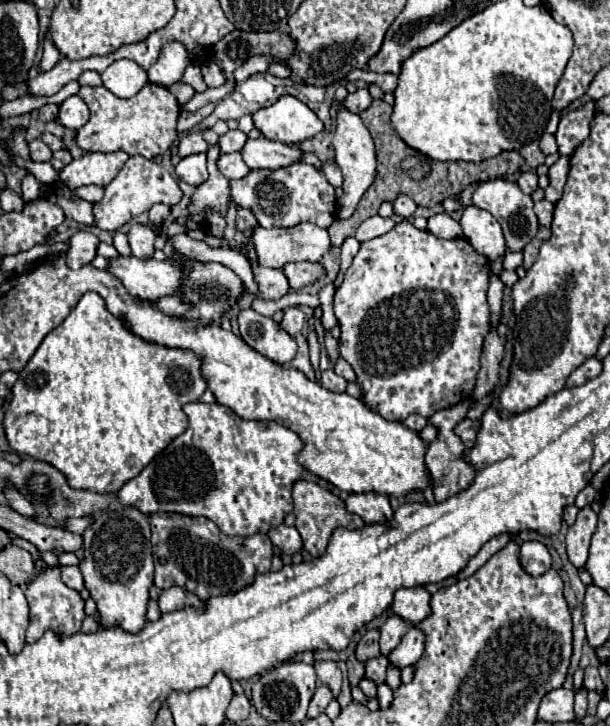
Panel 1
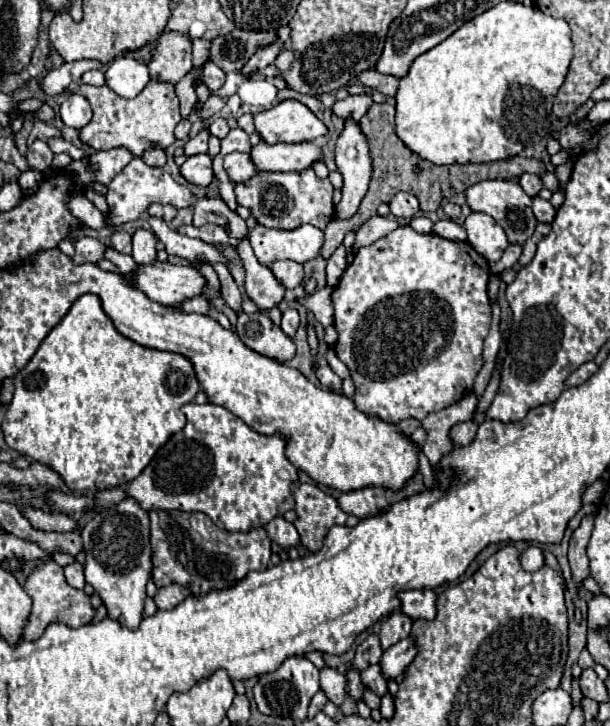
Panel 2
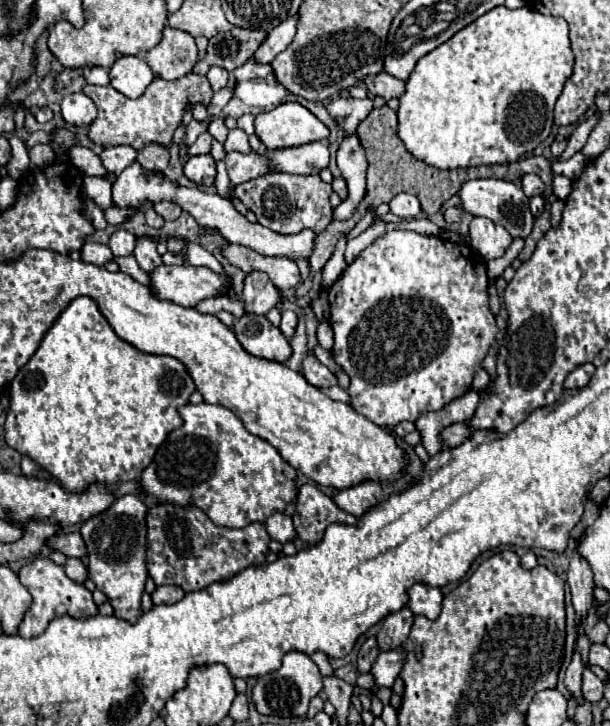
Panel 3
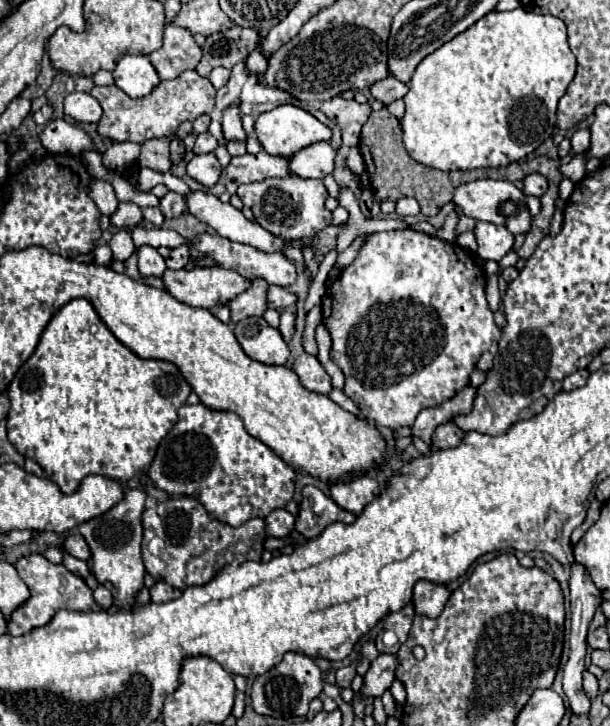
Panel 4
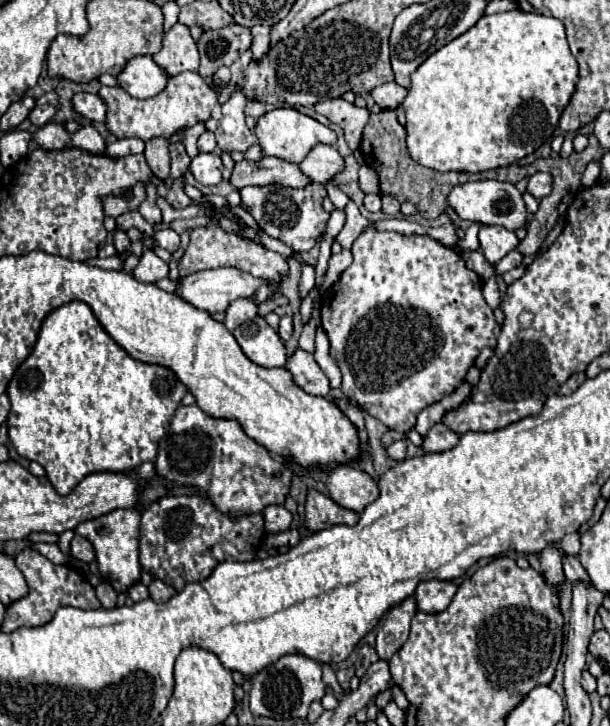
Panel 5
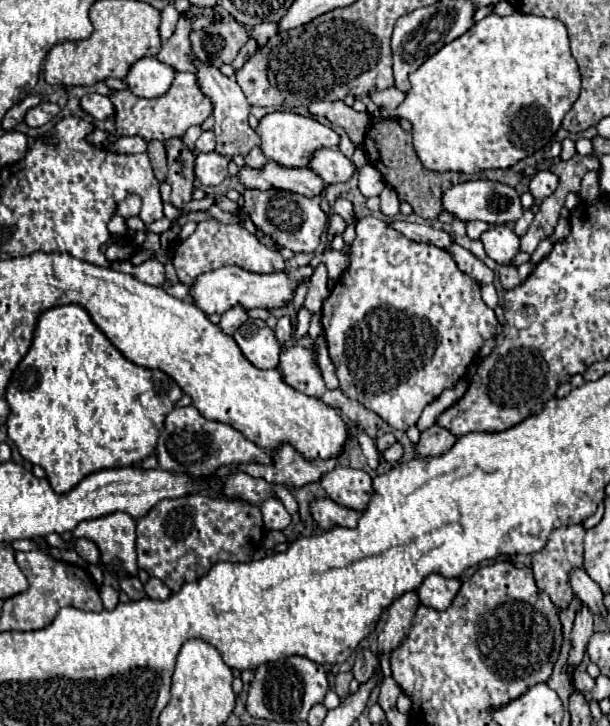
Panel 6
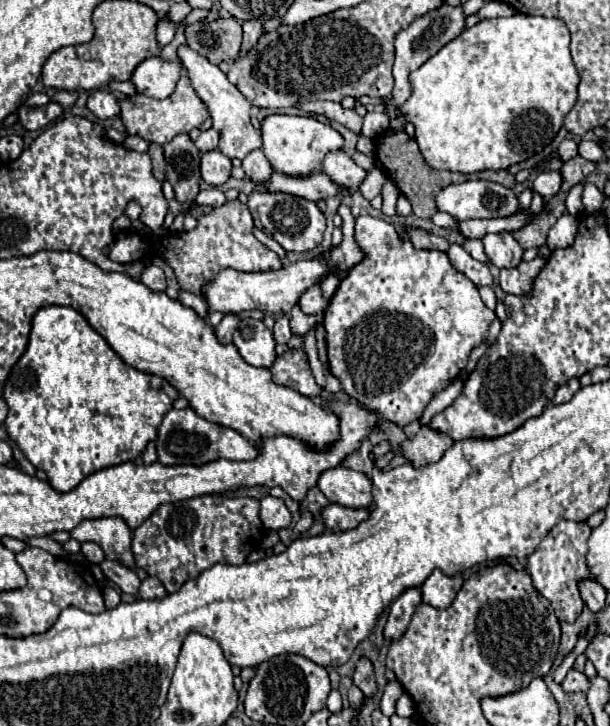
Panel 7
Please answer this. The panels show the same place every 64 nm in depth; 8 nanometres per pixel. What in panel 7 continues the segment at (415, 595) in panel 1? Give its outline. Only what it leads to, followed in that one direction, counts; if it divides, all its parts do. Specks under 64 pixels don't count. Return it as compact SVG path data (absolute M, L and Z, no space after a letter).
M434 570L426 582L420 586L422 590L422 602L430 604L434 608L448 608L452 600L456 598L458 590L462 588L464 580L460 574L456 576L446 576L440 570Z

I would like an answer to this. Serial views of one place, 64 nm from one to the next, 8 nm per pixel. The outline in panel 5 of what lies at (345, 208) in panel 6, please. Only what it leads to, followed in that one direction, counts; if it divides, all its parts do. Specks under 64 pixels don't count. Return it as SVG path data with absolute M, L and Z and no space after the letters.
M332 180L326 182L326 190L328 190L328 198L334 202L334 206L342 210L346 206L346 194L338 186L334 186Z

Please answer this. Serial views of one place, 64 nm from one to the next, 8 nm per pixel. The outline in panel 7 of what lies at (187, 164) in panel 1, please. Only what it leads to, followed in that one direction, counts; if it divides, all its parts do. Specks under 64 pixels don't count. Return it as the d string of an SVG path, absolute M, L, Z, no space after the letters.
M218 150L204 152L200 158L200 176L210 186L222 186L230 178L230 158Z

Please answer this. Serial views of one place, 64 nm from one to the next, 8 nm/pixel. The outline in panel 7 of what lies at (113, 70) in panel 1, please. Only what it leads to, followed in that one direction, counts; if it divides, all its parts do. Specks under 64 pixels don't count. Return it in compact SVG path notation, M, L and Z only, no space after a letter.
M158 56L142 60L130 82L134 84L138 94L150 96L150 98L168 98L174 88L176 80L182 76L182 66L178 62L166 62Z

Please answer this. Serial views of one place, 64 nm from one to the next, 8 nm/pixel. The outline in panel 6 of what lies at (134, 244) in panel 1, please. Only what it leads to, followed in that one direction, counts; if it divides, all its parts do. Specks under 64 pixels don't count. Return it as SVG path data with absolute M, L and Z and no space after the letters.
M150 258L146 262L142 262L140 266L130 266L128 262L110 262L110 266L114 270L124 270L124 272L130 272L132 276L136 276L140 282L144 284L150 284L150 286L162 286L162 282L166 280L166 274L164 274L164 264L158 262L156 258Z

